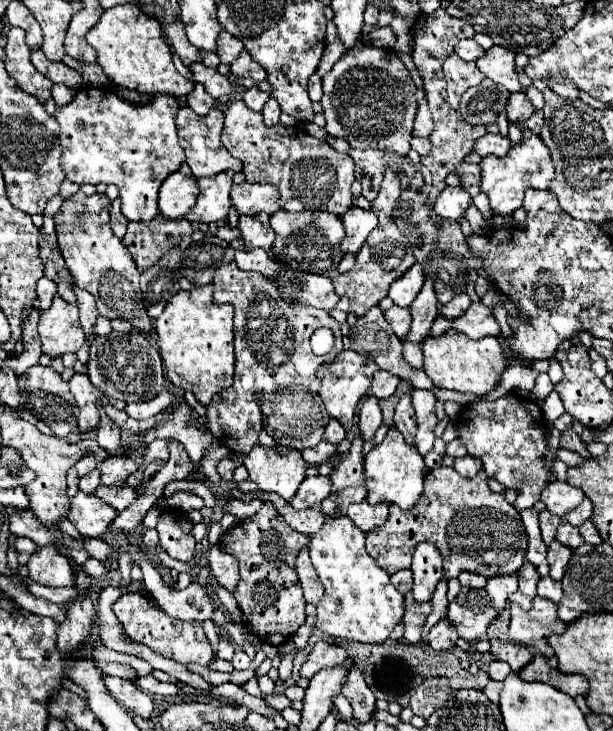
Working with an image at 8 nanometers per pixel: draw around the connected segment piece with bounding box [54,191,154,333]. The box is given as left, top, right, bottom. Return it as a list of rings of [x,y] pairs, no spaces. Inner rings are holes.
[[[78,191],[76,195],[64,199],[60,211],[54,215],[58,247],[62,257],[74,277],[74,283],[80,289],[90,291],[96,297],[98,313],[108,319],[126,319],[132,327],[148,333],[154,321],[146,315],[140,285],[138,285],[138,269],[132,261],[128,249],[110,229],[110,199],[106,195],[84,195]]]

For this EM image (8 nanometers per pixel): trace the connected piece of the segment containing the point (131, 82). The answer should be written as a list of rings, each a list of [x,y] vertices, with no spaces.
[[[134,3],[116,5],[112,9],[106,9],[98,25],[90,29],[86,39],[96,49],[96,61],[106,73],[106,77],[120,87],[134,89],[134,91],[148,93],[148,95],[166,93],[174,97],[188,95],[194,89],[194,83],[184,79],[176,71],[172,63],[172,55],[162,39],[160,23],[144,15],[140,7]]]

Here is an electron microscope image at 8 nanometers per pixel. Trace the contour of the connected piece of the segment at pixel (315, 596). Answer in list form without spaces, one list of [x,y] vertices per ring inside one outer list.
[[[306,549],[300,551],[294,569],[296,569],[298,581],[300,581],[302,589],[304,589],[304,599],[306,599],[306,603],[318,605],[320,599],[322,599],[322,583],[320,583],[318,575],[316,575],[312,563],[310,563],[310,557],[308,557],[308,551],[306,551]]]

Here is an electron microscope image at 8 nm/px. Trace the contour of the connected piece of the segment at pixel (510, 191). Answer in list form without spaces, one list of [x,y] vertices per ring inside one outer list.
[[[524,131],[524,141],[514,145],[506,157],[484,157],[480,161],[482,181],[480,191],[488,195],[490,209],[494,215],[512,215],[516,209],[522,207],[522,197],[526,189],[548,189],[550,181],[554,179],[554,165],[550,159],[550,151],[546,151],[542,139],[532,131]]]

